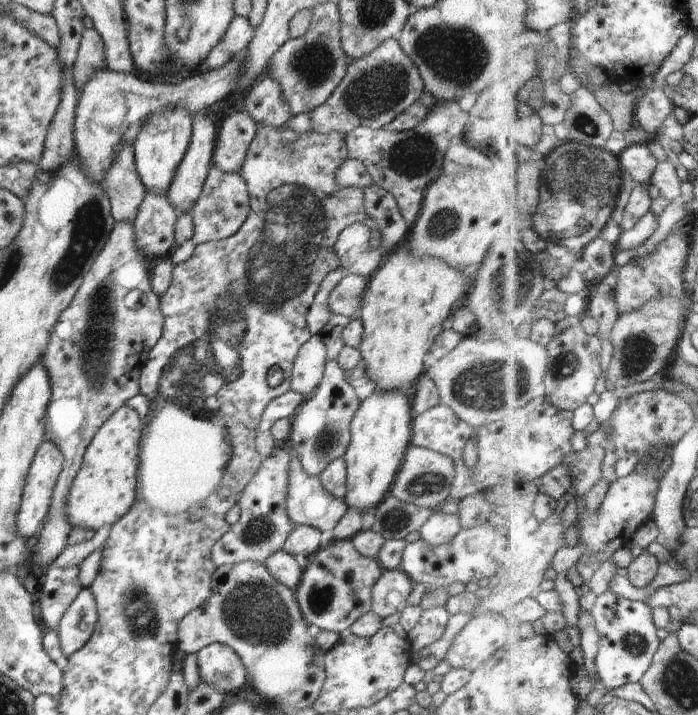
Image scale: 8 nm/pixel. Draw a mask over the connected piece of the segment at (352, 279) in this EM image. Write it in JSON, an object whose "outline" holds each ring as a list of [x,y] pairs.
{"outline":[[[347,272],[346,276],[329,294],[329,307],[332,314],[336,313],[337,315],[358,319],[367,281],[368,278]]]}

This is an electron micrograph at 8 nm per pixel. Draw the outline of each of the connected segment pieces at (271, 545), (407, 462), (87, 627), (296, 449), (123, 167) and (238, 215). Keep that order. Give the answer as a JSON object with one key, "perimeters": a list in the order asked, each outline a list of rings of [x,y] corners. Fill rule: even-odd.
{"perimeters":[[[[279,444],[262,461],[260,468],[244,488],[238,502],[241,506],[240,520],[214,543],[211,559],[217,567],[246,561],[265,565],[273,553],[283,550],[284,543],[296,525],[287,513],[288,485],[289,445]]],[[[410,444],[405,450],[403,461],[389,493],[400,502],[418,508],[436,510],[448,498],[454,477],[455,464],[449,456]]],[[[83,587],[72,604],[65,610],[56,632],[67,657],[78,652],[92,636],[99,616],[94,595]]],[[[327,359],[325,373],[320,384],[291,416],[291,431],[287,443],[290,444],[290,448],[295,453],[300,466],[311,477],[317,477],[334,459],[343,458],[343,454],[348,450],[351,441],[351,420],[359,409],[360,402],[354,391],[355,388],[344,377],[344,371],[336,359]]],[[[124,145],[99,185],[110,200],[115,222],[132,225],[147,193],[135,165],[133,145]]],[[[211,166],[204,181],[198,200],[191,208],[193,235],[191,241],[196,245],[224,240],[236,234],[247,219],[251,206],[248,185],[238,172],[223,173],[218,167]]]]}

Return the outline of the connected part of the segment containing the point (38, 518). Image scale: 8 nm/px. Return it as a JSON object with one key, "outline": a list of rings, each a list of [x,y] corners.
{"outline":[[[43,441],[34,455],[28,476],[25,480],[23,495],[21,496],[21,505],[16,515],[17,531],[27,539],[34,538],[38,534],[41,525],[47,519],[52,495],[56,488],[56,483],[63,469],[64,457],[62,451],[50,441]]]}

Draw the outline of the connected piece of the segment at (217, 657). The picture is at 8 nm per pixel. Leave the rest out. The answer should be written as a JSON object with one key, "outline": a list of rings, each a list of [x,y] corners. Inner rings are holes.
{"outline":[[[214,643],[197,652],[202,683],[213,686],[229,697],[235,697],[246,684],[247,670],[240,657],[229,646]]]}

